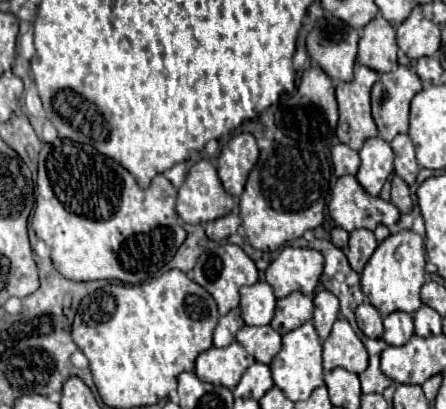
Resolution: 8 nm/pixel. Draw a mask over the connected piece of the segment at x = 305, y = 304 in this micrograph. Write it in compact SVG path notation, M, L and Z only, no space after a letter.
M290 293L284 299L278 299L276 303L276 313L270 325L280 333L286 335L288 331L300 327L306 321L312 321L312 297L304 293Z

